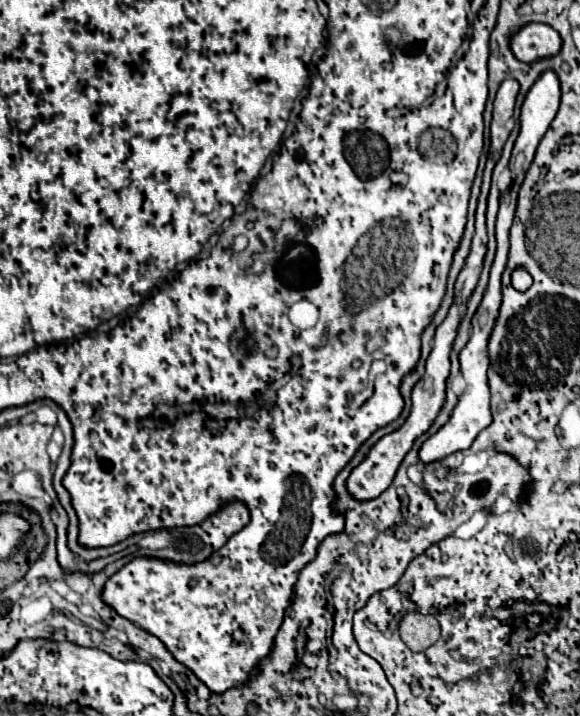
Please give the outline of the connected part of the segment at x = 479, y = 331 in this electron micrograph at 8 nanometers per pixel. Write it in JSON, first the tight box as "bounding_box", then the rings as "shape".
{"bounding_box":[418,182,520,464],"shape":[[[512,182],[510,188],[506,192],[500,194],[500,210],[498,210],[498,218],[496,218],[496,258],[494,264],[490,268],[490,280],[488,280],[488,288],[484,292],[484,298],[472,318],[472,332],[470,332],[470,340],[468,344],[460,350],[460,372],[466,380],[466,390],[464,394],[458,398],[458,404],[454,406],[448,422],[436,432],[432,434],[420,448],[418,458],[422,464],[432,464],[438,462],[442,458],[446,458],[452,452],[458,450],[466,450],[472,446],[474,438],[480,434],[480,430],[484,430],[486,426],[490,426],[492,422],[492,414],[490,414],[490,392],[488,392],[488,380],[486,380],[486,370],[488,370],[488,332],[492,332],[492,324],[496,320],[496,308],[500,306],[500,276],[504,272],[504,264],[508,258],[508,228],[512,226],[512,212],[516,210],[516,192],[520,188],[520,182]]]}

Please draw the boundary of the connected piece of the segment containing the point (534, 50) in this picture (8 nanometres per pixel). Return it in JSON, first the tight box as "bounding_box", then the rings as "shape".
{"bounding_box":[512,24,562,62],"shape":[[[526,24],[520,32],[512,36],[512,52],[520,62],[538,62],[542,58],[552,58],[560,52],[562,38],[548,24]]]}

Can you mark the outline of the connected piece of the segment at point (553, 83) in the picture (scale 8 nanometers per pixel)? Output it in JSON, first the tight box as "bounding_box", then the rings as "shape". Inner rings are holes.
{"bounding_box":[512,72,560,158],"shape":[[[544,72],[530,88],[520,114],[520,134],[514,144],[512,156],[518,152],[532,158],[538,142],[554,120],[560,104],[560,82],[554,72]]]}

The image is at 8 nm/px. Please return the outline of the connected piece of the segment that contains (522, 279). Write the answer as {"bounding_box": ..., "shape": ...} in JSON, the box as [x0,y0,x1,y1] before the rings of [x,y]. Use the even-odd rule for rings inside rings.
{"bounding_box":[512,266,532,292],"shape":[[[518,266],[518,268],[512,272],[512,286],[514,286],[518,292],[526,292],[526,290],[532,286],[532,276],[528,274],[526,268]]]}

